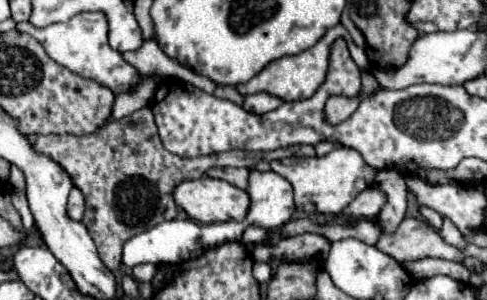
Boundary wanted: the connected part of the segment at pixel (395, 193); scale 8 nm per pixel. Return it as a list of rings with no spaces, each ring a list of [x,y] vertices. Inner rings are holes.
[[[391,169],[391,171],[379,171],[375,187],[387,193],[387,203],[379,213],[379,227],[383,233],[393,235],[399,223],[405,219],[407,211],[407,185],[405,177]]]

